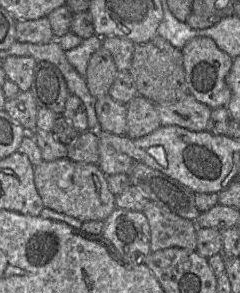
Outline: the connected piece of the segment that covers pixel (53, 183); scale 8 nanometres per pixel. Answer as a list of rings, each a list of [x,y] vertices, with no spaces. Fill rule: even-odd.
[[[69,158],[43,161],[34,168],[34,183],[44,207],[81,222],[105,221],[116,208],[116,195],[110,190],[107,175],[98,164],[76,162]]]

